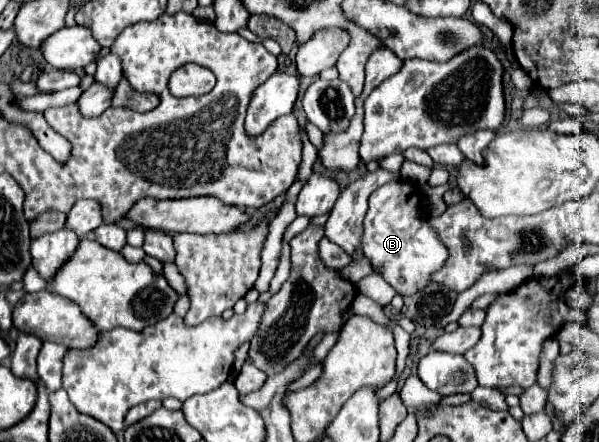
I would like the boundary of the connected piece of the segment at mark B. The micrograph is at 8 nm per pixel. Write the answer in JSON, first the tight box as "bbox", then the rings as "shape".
{"bbox":[364,180,448,296],"shape":[[[406,180],[388,182],[372,192],[370,208],[364,220],[364,254],[372,260],[374,272],[380,272],[384,280],[402,296],[410,296],[428,286],[430,274],[448,258],[446,246],[426,222],[426,212],[420,208],[420,198],[424,198],[422,188]]]}

